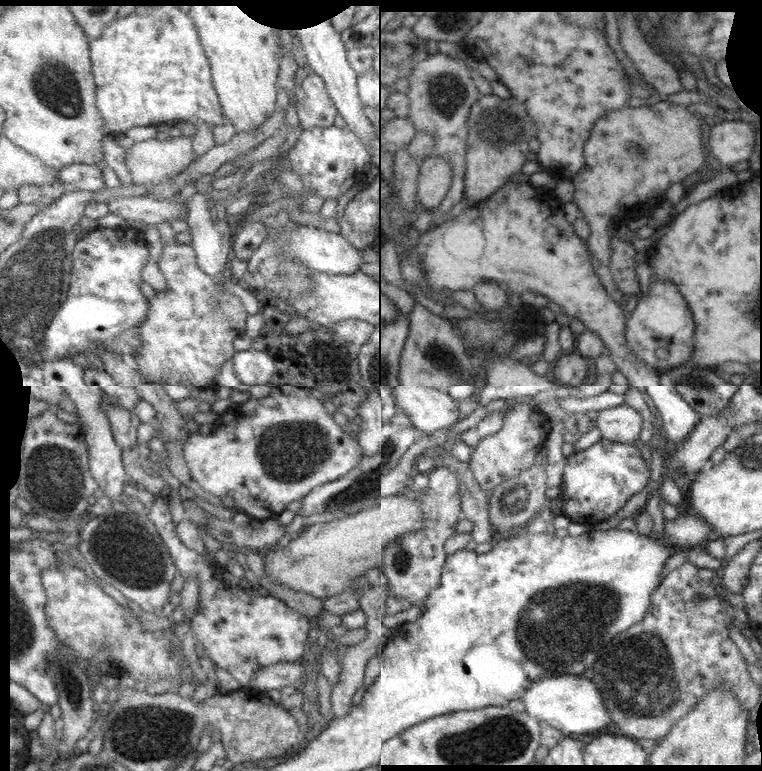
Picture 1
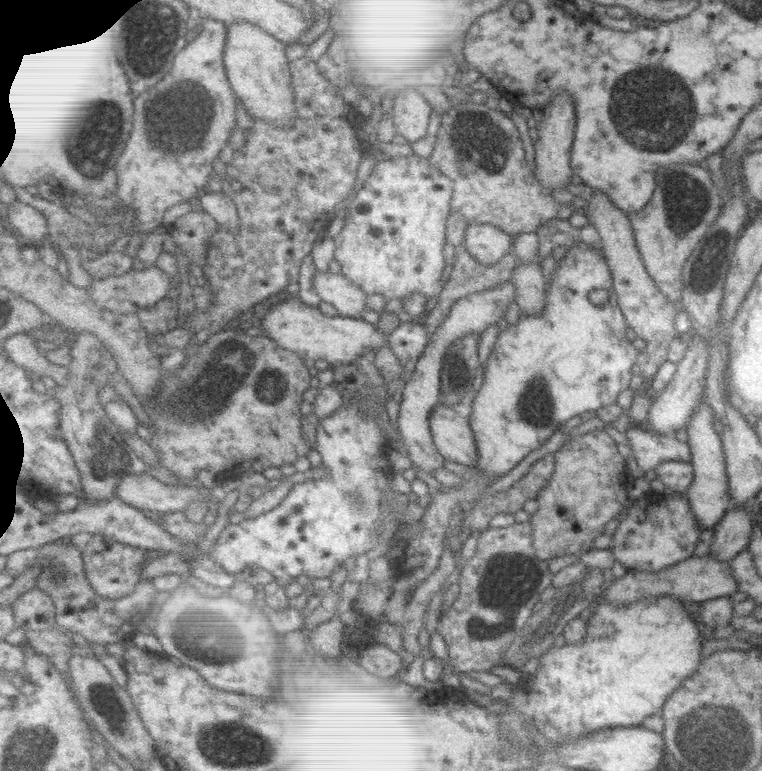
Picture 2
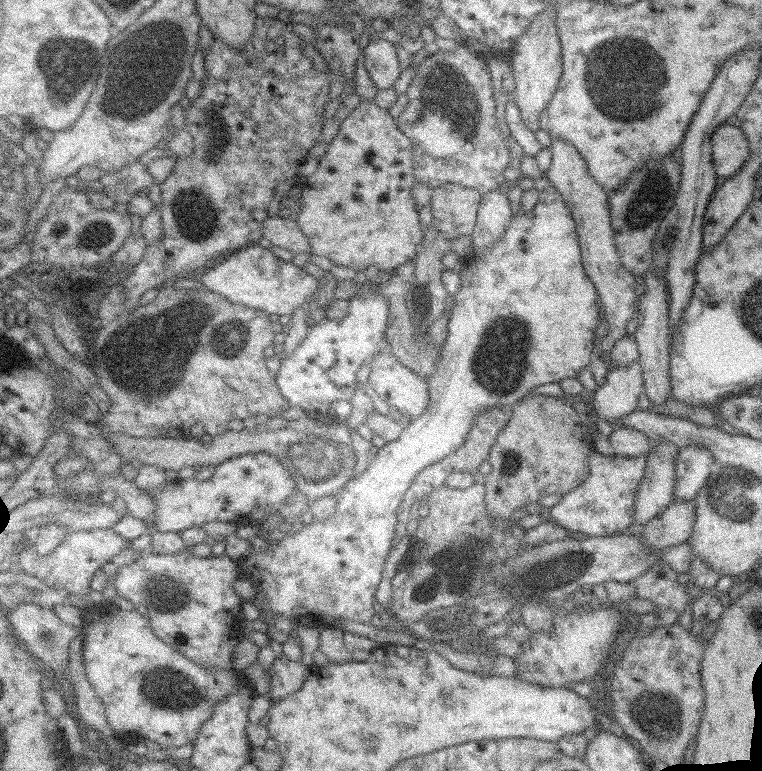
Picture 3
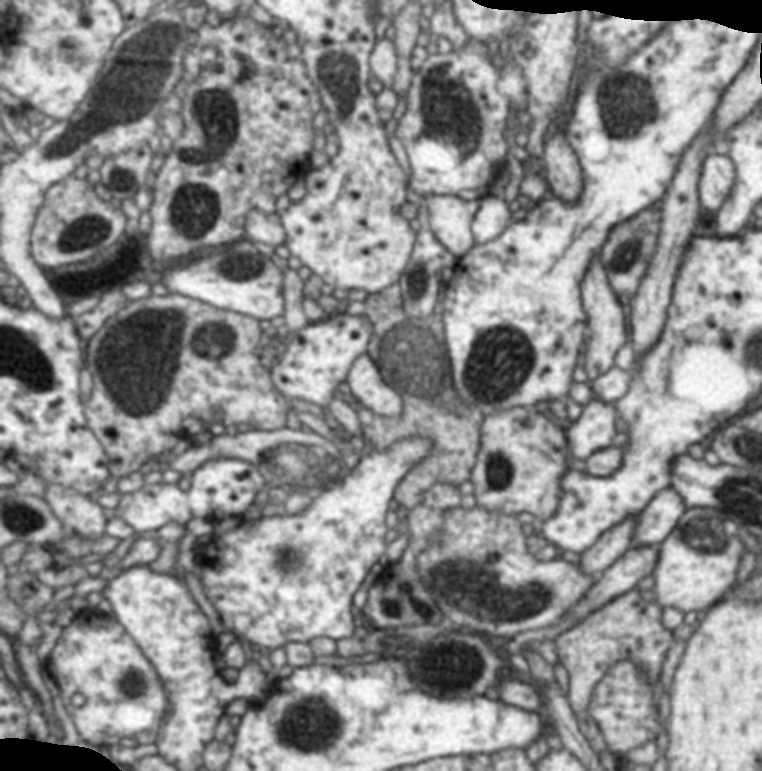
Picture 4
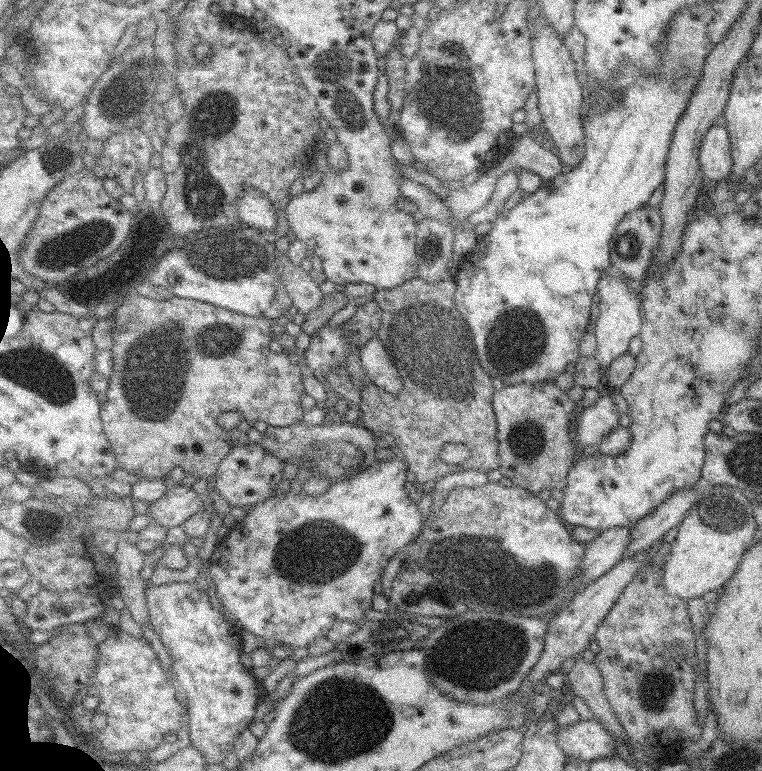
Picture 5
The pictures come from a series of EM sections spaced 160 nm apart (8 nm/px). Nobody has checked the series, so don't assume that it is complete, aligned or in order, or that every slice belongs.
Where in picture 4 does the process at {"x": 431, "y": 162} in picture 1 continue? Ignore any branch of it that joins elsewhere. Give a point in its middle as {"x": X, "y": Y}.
{"x": 450, "y": 217}

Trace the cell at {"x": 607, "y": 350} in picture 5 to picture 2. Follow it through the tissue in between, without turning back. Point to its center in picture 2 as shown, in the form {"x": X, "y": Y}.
{"x": 650, "y": 315}

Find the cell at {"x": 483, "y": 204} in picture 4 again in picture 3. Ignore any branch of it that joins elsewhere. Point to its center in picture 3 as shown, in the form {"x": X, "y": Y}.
{"x": 493, "y": 215}

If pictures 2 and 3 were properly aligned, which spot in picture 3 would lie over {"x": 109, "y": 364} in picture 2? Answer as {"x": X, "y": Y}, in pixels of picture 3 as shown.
{"x": 71, "y": 309}

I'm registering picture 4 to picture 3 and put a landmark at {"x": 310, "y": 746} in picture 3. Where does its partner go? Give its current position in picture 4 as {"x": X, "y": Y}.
{"x": 276, "y": 752}

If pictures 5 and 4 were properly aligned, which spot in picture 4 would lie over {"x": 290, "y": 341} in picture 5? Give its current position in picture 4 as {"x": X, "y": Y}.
{"x": 278, "y": 347}

